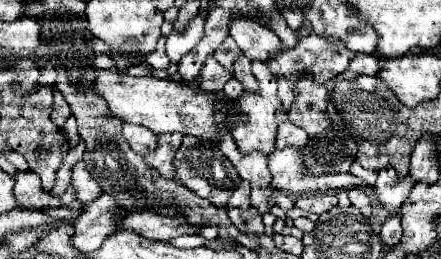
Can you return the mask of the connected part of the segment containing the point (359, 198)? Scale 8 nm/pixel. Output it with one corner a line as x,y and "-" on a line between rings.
354,188
354,190
348,190
348,198
352,206
360,208
366,216
370,216
372,212
370,194
364,190
364,188

